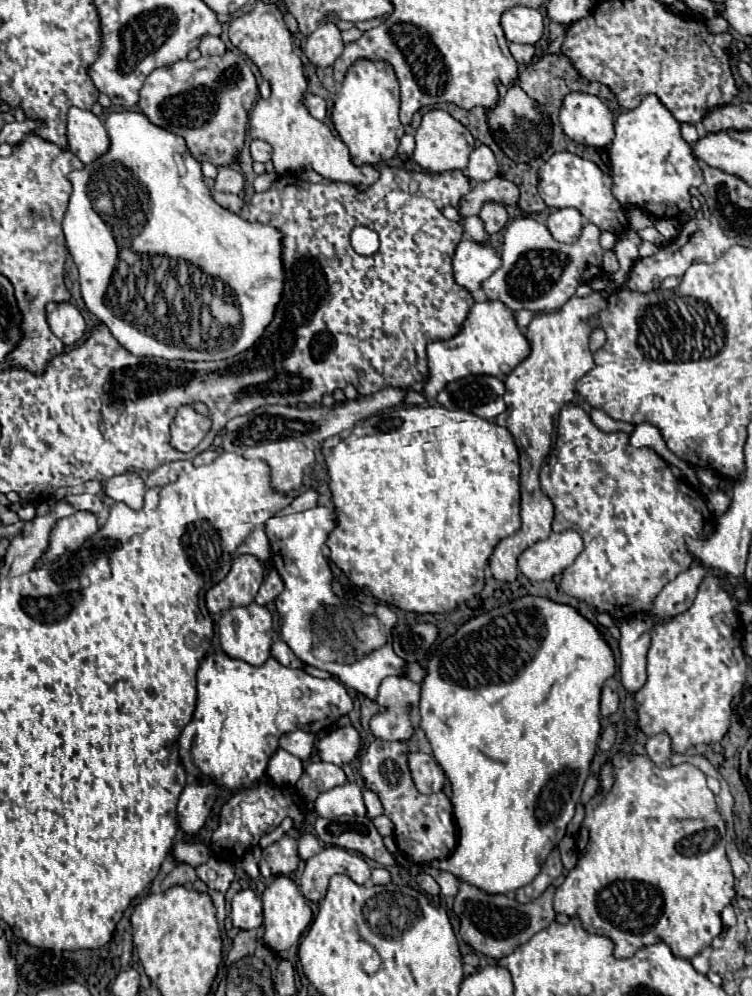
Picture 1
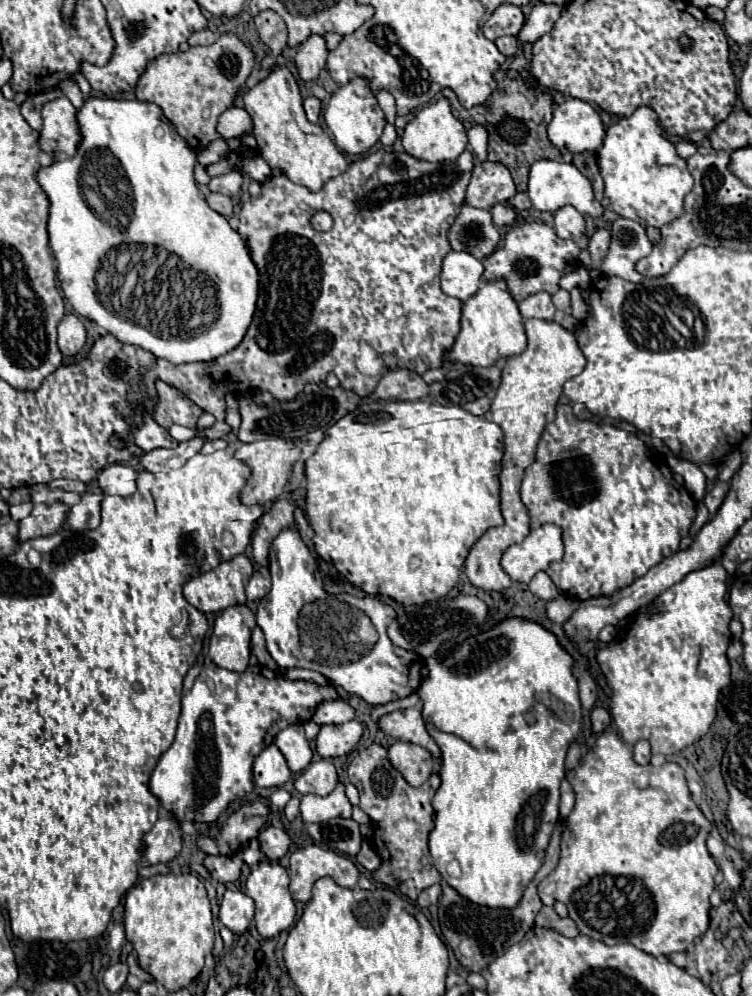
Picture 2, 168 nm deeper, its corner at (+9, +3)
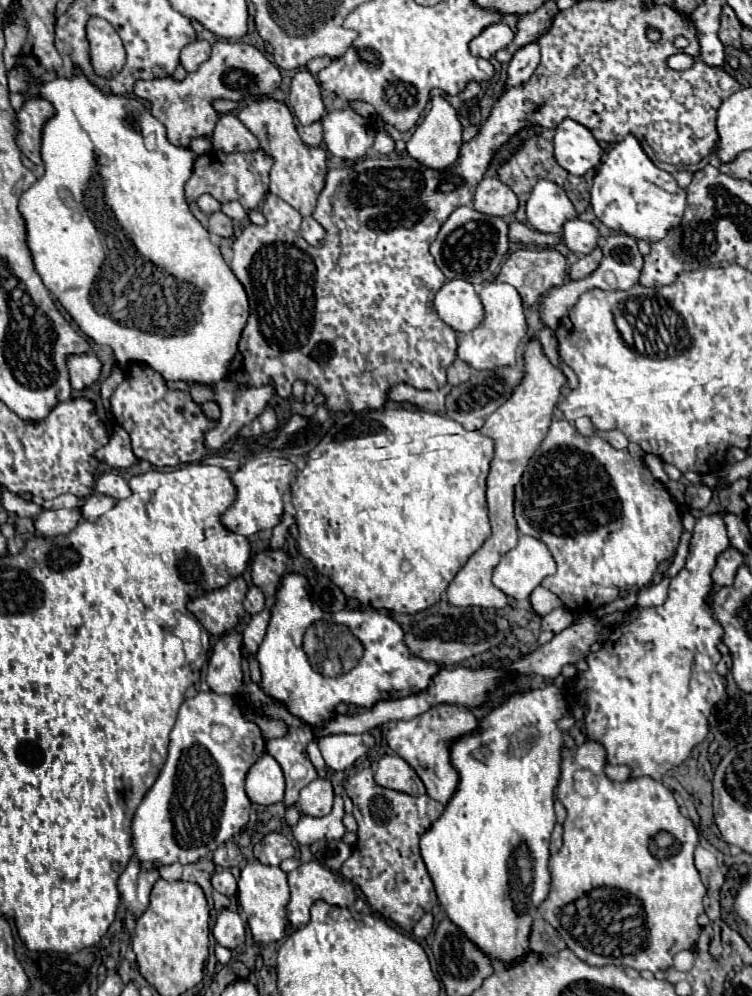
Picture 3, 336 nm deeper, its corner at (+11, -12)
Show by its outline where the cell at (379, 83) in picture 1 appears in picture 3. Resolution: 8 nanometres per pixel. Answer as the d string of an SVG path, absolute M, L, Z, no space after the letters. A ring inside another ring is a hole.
M352 109L328 113L322 119L322 127L328 151L346 161L364 157L376 137L376 125L372 119L362 117Z

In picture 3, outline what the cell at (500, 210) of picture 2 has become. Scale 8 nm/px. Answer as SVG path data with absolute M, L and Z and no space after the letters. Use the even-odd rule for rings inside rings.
M510 223L508 225L508 239L522 243L522 245L540 245L540 247L550 247L560 241L560 235L544 235L528 229L524 223Z

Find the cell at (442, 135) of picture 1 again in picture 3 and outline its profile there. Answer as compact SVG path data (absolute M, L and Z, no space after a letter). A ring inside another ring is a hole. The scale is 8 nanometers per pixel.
M440 95L432 97L430 113L424 117L424 121L416 127L410 141L406 143L408 155L412 159L416 159L418 163L424 163L424 167L432 167L434 171L442 171L442 169L448 169L458 159L460 145L462 145L462 125L460 125L456 111L452 109L452 105L444 97L440 97Z

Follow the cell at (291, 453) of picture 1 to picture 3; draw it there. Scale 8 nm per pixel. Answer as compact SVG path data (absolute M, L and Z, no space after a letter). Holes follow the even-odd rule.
M270 455L270 457L248 459L236 473L232 473L232 483L238 489L238 497L222 515L224 527L236 533L242 533L246 537L258 531L270 531L272 527L276 527L284 513L282 495L290 489L290 481L296 477L296 473L298 473L296 465L284 457Z

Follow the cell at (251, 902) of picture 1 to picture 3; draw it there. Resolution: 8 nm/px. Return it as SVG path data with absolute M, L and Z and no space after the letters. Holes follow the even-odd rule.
M224 909L224 911L218 915L212 933L214 933L214 939L216 939L222 947L236 949L238 945L244 943L246 923L244 923L244 919L242 919L236 911Z

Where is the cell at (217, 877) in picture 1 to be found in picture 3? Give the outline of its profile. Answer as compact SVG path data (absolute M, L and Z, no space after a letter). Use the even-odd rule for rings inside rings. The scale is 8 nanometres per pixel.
M218 869L214 875L212 875L212 887L226 895L226 897L232 897L236 893L236 879L232 877L232 873L228 869Z

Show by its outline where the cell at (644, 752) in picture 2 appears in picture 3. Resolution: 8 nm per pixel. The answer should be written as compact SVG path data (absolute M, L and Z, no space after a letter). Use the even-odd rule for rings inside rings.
M606 765L606 775L614 781L628 781L632 777L632 769L628 765Z

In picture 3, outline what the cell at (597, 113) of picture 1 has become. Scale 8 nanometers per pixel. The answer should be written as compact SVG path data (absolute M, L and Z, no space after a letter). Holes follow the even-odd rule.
M564 119L556 127L552 143L558 165L572 175L584 175L588 169L598 167L602 161L602 149L594 135L572 119Z

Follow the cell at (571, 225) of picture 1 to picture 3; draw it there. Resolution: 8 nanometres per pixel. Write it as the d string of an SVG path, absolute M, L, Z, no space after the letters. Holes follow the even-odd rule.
M570 219L568 223L564 223L562 241L572 253L588 255L598 245L598 231L592 223L586 223L582 219Z

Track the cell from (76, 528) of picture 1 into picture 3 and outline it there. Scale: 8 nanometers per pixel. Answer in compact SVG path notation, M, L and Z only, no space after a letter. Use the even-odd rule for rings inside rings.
M92 493L86 499L86 503L80 507L80 511L82 511L82 517L86 517L86 521L94 523L100 515L104 515L106 511L110 511L114 507L114 503L116 501L112 497L106 497L102 493Z

